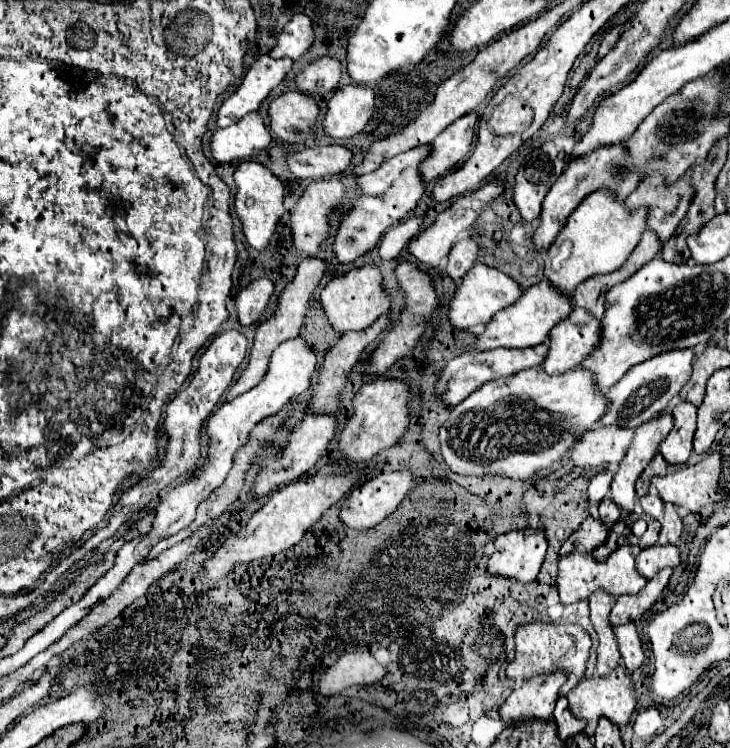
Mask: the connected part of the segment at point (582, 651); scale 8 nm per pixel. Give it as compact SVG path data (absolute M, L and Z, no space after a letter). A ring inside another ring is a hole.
M532 622L526 626L520 626L516 630L516 658L508 664L506 676L516 680L530 680L548 672L564 672L566 682L560 690L560 696L566 696L570 688L576 688L580 678L584 678L588 654L590 654L592 640L590 636L576 624L542 624Z

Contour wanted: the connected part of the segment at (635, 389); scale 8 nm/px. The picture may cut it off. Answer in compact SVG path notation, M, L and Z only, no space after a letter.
M676 348L672 352L662 352L660 356L648 358L644 364L636 364L622 376L622 380L608 390L610 408L604 414L604 424L614 424L622 428L638 428L656 414L660 414L668 402L686 386L694 364L694 348Z

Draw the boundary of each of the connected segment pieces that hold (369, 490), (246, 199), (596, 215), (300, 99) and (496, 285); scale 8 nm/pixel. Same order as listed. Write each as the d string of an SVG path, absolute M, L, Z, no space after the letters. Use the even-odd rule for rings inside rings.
M398 470L398 472L388 472L388 474L378 474L364 482L360 488L352 490L350 496L344 500L340 518L354 530L368 530L374 528L378 522L382 522L386 516L390 516L398 504L404 500L404 496L410 492L414 486L416 476L412 470Z
M242 162L236 172L234 172L234 180L236 180L236 186L238 186L238 192L236 192L236 212L242 220L242 228L244 228L244 236L248 240L248 244L256 250L266 250L266 246L272 242L274 238L274 232L282 220L282 214L284 214L284 184L282 180L270 170L266 168L264 164L260 162Z
M592 192L592 196L586 196L580 202L580 208L572 212L572 216L568 218L568 224L564 224L558 238L548 250L548 260L544 268L546 280L552 282L552 286L556 286L560 292L572 294L574 288L580 282L584 282L588 276L610 274L616 268L620 268L624 260L628 260L628 256L632 254L632 248L636 248L636 244L640 242L640 236L646 230L644 212L648 212L648 208L638 208L636 212L628 212L626 204L618 202L618 196L614 192ZM564 240L572 242L570 258L562 260L560 264L554 264L560 252L560 244Z
M286 92L270 102L268 114L272 132L288 144L298 144L312 136L312 128L318 122L320 108L308 94Z
M476 264L462 278L462 284L458 286L458 290L454 294L454 300L450 302L450 310L448 310L450 322L454 328L460 328L460 330L484 326L484 324L488 324L488 320L492 320L492 316L496 312L508 308L510 304L516 304L516 300L520 300L520 292L522 292L520 284L514 278L510 278L508 274L504 274L496 268L490 268L486 264Z

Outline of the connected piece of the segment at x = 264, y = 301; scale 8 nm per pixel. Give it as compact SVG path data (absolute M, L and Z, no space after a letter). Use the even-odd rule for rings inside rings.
M260 278L248 284L236 298L240 324L250 326L250 324L260 322L266 314L272 294L274 294L274 284L268 278Z

